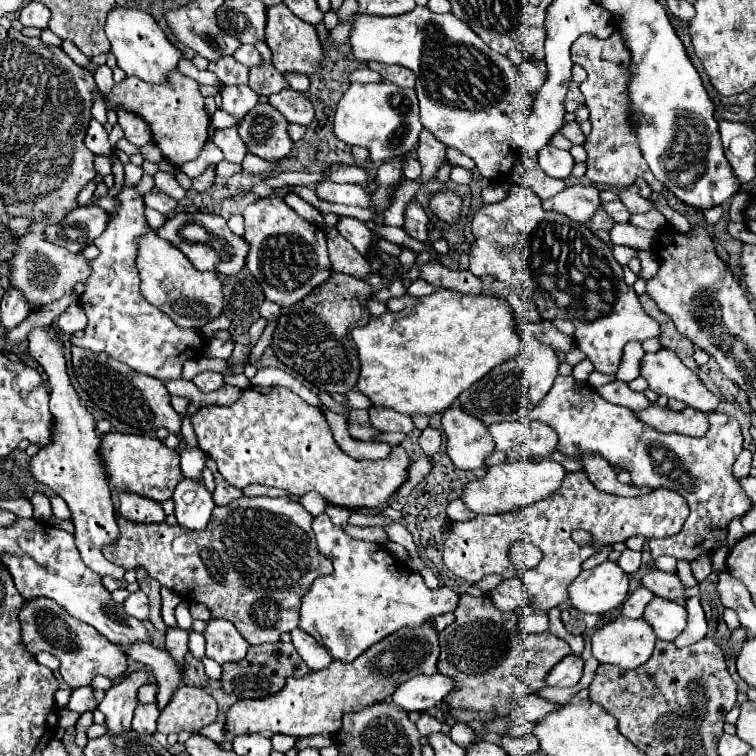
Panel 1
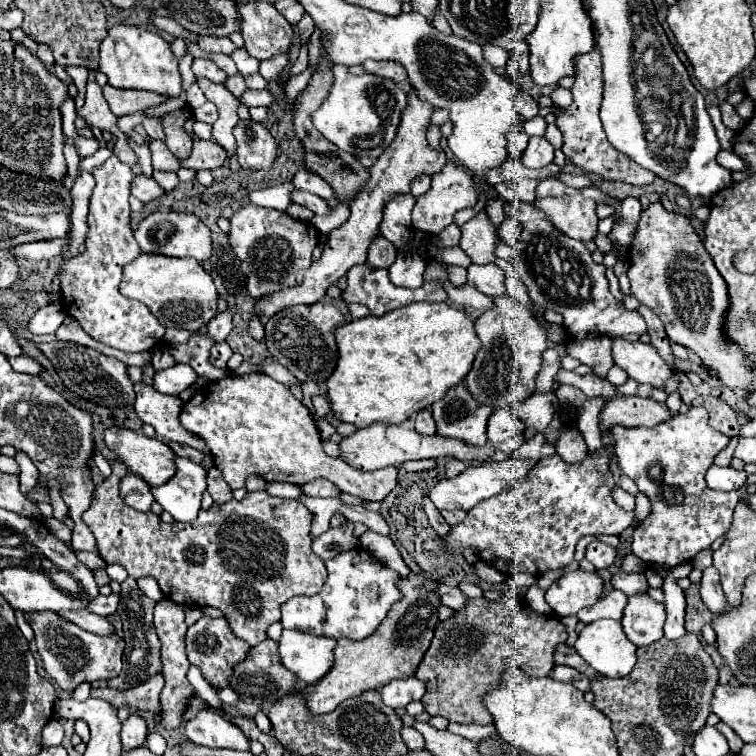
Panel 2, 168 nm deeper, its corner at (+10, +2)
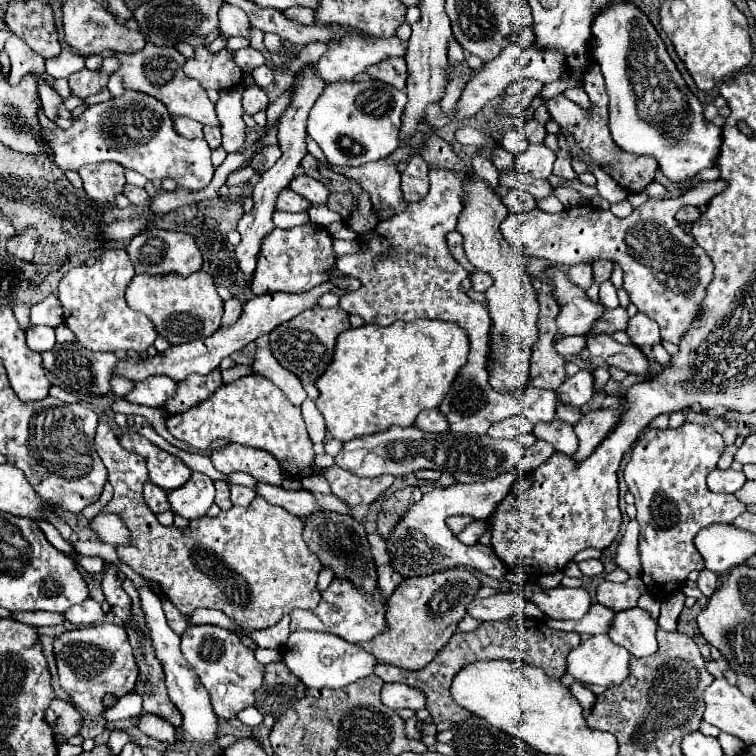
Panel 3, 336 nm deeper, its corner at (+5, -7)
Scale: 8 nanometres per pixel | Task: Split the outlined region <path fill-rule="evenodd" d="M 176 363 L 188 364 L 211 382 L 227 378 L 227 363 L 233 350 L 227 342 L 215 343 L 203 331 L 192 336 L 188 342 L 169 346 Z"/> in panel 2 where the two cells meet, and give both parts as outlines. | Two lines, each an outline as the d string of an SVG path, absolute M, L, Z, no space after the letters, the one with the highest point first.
M203 331L192 336L188 342L169 346L176 363L188 364L203 377L211 382L227 378L227 369L219 369L210 364L210 352L214 340L208 338Z
M227 342L214 343L210 352L210 364L219 369L227 369L227 363L233 350Z

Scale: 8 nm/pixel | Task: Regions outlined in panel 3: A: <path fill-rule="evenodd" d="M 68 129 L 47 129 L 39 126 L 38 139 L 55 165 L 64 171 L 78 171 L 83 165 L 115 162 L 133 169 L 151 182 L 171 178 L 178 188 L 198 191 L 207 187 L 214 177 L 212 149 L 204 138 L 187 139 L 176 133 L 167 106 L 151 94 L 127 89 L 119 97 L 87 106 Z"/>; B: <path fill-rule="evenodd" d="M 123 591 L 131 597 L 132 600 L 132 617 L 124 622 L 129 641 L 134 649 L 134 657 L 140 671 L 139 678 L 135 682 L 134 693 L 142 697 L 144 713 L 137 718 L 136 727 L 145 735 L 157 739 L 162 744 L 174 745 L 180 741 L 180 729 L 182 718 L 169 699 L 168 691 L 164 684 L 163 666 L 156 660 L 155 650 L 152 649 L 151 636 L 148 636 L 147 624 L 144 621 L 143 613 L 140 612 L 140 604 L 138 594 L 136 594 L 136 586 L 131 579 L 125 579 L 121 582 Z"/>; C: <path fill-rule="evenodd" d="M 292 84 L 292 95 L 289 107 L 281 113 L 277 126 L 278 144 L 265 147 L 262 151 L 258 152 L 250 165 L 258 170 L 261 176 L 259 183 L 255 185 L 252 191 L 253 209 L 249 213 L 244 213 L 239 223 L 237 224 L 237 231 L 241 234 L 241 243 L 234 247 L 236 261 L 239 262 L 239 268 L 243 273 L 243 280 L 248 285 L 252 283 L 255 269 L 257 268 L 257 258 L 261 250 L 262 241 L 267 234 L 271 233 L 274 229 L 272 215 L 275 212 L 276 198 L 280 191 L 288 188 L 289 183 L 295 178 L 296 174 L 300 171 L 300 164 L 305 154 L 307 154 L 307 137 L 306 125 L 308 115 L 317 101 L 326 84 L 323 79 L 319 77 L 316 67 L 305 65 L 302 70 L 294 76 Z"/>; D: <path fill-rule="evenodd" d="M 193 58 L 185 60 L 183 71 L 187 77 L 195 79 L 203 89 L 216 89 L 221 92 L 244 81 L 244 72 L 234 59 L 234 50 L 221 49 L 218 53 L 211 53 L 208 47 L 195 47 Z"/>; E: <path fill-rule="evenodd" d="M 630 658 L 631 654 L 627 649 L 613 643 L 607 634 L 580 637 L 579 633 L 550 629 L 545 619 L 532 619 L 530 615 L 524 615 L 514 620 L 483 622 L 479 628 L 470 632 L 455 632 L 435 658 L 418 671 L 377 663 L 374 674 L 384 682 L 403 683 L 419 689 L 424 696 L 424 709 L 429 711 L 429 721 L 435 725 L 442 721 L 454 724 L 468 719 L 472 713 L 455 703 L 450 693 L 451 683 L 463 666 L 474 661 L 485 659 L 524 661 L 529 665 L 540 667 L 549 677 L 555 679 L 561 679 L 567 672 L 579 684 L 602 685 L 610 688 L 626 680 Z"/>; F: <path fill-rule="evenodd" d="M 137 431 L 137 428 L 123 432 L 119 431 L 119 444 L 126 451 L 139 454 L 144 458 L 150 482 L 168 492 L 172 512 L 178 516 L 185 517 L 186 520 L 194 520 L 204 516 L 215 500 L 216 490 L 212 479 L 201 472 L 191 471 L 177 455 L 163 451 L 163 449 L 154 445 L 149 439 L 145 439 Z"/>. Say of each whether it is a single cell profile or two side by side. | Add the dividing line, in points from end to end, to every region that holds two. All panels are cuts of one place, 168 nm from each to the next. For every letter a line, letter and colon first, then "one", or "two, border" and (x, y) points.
A: one
B: two, border (144, 712), (160, 716), (179, 730)
C: two, border (278, 144), (281, 151), (280, 155), (260, 174)
D: one
E: two, border (583, 637), (566, 655), (566, 671)
F: two, border (194, 472), (183, 484), (172, 488), (168, 492)

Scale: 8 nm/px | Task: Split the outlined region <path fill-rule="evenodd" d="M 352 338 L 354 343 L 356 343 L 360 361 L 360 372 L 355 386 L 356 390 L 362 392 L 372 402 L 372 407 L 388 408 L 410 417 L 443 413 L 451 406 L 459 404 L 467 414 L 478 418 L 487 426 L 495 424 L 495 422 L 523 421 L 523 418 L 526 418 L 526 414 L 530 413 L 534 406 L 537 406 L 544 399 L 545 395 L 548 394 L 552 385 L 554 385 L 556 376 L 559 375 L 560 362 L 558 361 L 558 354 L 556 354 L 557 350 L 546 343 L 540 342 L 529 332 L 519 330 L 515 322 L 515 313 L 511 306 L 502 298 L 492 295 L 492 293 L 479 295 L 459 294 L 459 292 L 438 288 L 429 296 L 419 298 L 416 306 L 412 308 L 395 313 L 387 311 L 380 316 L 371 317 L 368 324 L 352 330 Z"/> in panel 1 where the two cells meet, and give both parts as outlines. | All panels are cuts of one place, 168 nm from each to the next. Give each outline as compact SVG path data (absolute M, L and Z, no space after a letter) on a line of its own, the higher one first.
M438 288L435 292L429 294L429 296L419 298L416 306L412 308L395 313L387 311L380 316L371 317L370 321L365 326L352 330L352 338L354 343L356 343L358 359L360 361L360 372L355 388L372 402L372 407L388 408L389 410L394 410L410 417L414 415L435 415L437 413L443 413L451 406L457 404L458 396L468 390L472 384L480 381L480 379L482 379L485 374L488 374L488 372L491 372L494 367L516 356L516 353L520 350L518 329L515 322L514 311L502 298L492 295L492 293L482 293L479 295L459 294L459 292Z
M518 329L518 336L520 350L516 356L494 367L480 381L472 384L468 390L458 396L457 404L462 406L467 414L478 418L487 426L495 422L523 421L526 414L548 394L556 376L559 375L560 362L556 349L540 342L524 330Z

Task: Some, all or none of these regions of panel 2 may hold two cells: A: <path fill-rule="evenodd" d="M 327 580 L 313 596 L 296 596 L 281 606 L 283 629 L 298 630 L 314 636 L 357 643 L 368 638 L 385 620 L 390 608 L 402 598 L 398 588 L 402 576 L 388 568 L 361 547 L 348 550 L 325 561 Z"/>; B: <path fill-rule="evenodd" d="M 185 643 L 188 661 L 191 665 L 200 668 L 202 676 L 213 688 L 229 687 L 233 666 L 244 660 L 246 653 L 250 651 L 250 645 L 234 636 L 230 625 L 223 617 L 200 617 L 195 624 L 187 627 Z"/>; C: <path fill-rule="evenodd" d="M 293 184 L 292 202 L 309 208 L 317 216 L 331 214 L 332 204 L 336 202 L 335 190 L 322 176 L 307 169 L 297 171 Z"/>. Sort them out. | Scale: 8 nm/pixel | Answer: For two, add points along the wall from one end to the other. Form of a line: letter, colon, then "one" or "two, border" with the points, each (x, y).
A: one
B: one
C: two, border (295, 189), (315, 193), (331, 204)

